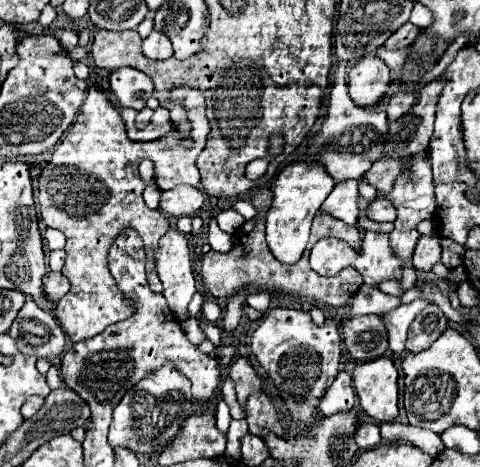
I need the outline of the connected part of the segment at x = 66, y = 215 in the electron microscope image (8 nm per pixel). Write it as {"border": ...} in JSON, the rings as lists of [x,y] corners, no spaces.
{"border":[[[90,88],[76,122],[66,132],[66,138],[54,146],[54,154],[38,178],[40,216],[48,228],[62,230],[68,240],[64,248],[68,258],[62,274],[70,280],[72,288],[70,294],[58,302],[54,314],[72,342],[92,338],[134,312],[132,304],[124,302],[124,296],[108,270],[108,248],[126,228],[132,228],[142,236],[148,258],[146,268],[150,288],[152,292],[162,292],[154,254],[158,250],[158,240],[168,232],[170,224],[164,214],[150,210],[144,204],[144,182],[138,174],[138,164],[144,158],[154,162],[156,184],[162,190],[178,184],[198,186],[200,174],[196,168],[196,156],[200,150],[197,144],[198,140],[193,139],[192,148],[186,148],[177,130],[171,130],[156,141],[132,142],[126,136],[126,124],[118,110],[112,108],[100,90]]]}

